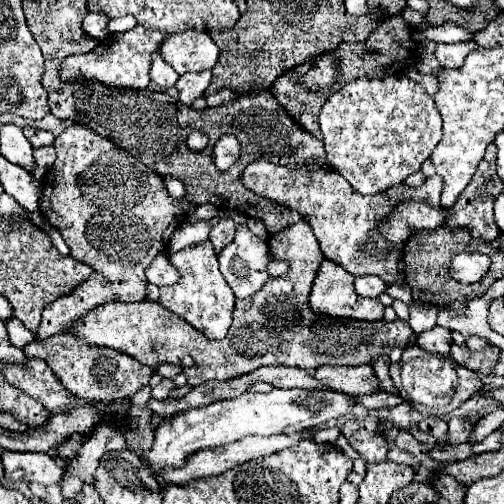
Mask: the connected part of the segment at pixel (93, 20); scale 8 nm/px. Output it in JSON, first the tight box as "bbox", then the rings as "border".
{"bbox":[82,12,108,40],"border":[[[96,12],[96,14],[86,14],[86,18],[82,20],[82,28],[88,36],[102,40],[108,36],[106,32],[106,24],[108,24],[108,16],[104,12]]]}

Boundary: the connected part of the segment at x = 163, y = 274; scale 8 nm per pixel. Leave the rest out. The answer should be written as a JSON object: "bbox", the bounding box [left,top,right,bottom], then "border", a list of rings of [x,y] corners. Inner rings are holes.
{"bbox":[146,252,178,286],"border":[[[160,252],[160,256],[156,256],[156,260],[152,260],[152,264],[148,266],[146,278],[150,284],[156,284],[156,286],[170,286],[178,280],[178,272],[170,264],[166,252]]]}

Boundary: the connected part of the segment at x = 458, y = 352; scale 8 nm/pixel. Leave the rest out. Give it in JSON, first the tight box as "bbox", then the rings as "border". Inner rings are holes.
{"bbox":[450,344,500,374],"border":[[[452,344],[450,356],[458,364],[474,370],[476,374],[492,374],[498,360],[500,360],[500,348],[498,346],[486,346],[482,352],[472,352],[468,346]]]}

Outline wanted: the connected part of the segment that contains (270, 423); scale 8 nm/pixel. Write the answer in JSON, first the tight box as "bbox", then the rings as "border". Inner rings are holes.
{"bbox":[140,388,354,474],"border":[[[272,388],[268,394],[242,394],[238,398],[232,400],[224,400],[224,402],[214,402],[210,406],[204,408],[196,408],[196,410],[188,410],[188,412],[180,412],[176,414],[176,418],[166,424],[162,422],[156,430],[154,436],[154,444],[152,450],[142,452],[140,456],[144,456],[144,460],[150,466],[152,474],[158,474],[164,470],[164,466],[184,466],[186,458],[192,456],[198,450],[204,448],[212,448],[212,446],[222,446],[222,444],[230,444],[236,442],[244,436],[272,436],[272,434],[296,434],[302,430],[312,430],[312,428],[320,428],[322,424],[326,424],[328,420],[346,416],[354,406],[354,396],[344,394],[344,392],[334,392],[334,390],[282,390],[282,388]]]}

